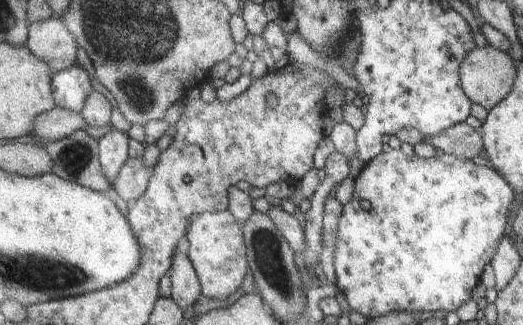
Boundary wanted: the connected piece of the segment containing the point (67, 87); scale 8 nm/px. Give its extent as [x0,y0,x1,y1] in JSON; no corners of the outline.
[53,65,95,114]

